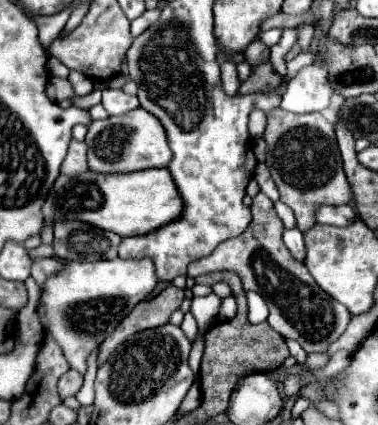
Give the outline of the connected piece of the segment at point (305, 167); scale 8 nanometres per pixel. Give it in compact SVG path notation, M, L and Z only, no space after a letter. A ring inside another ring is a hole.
M280 108L270 110L266 118L266 166L272 174L272 180L276 182L280 200L290 206L296 216L296 228L306 234L312 226L316 226L316 210L320 206L342 206L352 202L352 188L342 168L334 124L330 124L318 112L298 116Z

